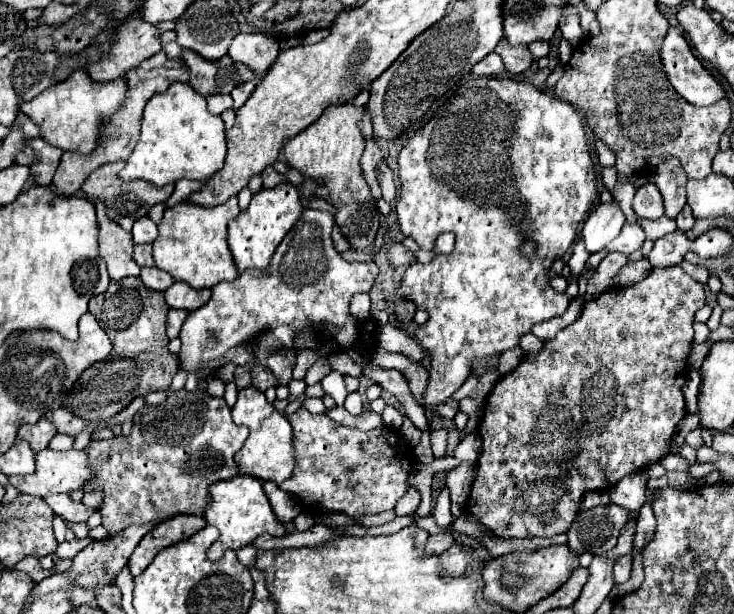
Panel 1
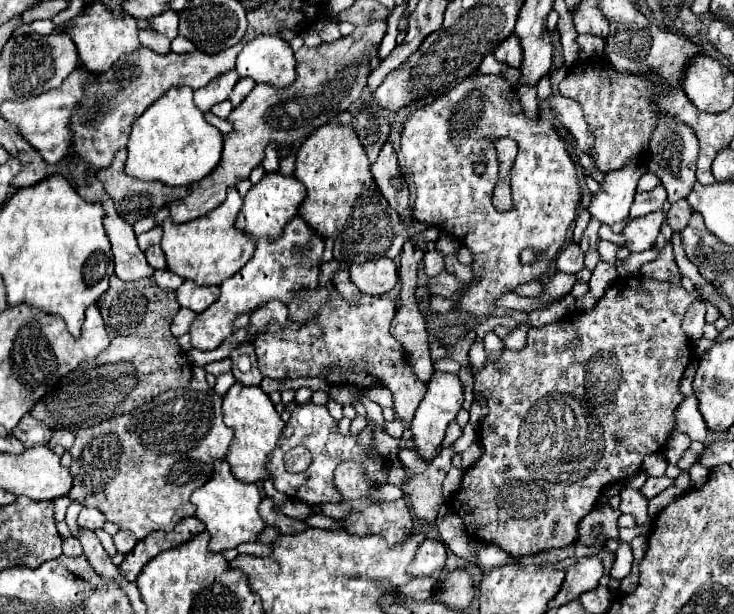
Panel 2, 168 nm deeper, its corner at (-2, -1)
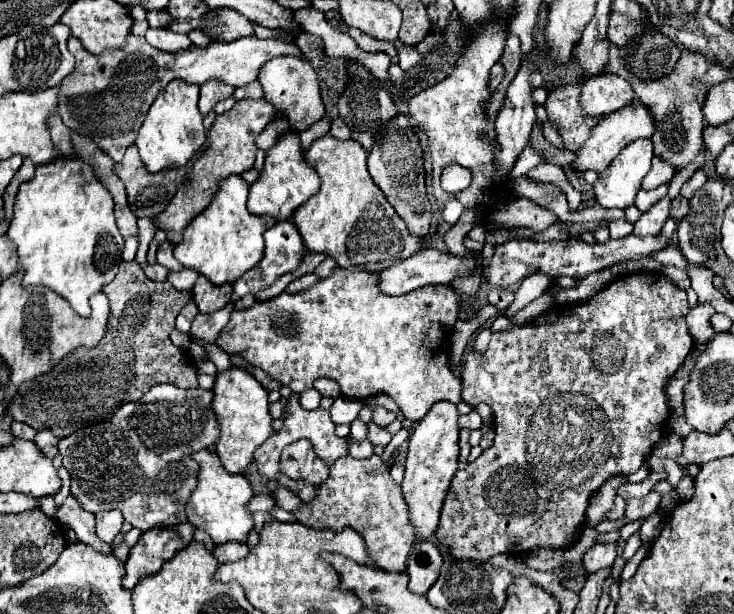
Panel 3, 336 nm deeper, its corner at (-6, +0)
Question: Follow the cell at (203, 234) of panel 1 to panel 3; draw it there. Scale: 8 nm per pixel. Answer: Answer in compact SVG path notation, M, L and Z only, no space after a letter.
M237 175L227 177L219 183L211 207L203 209L183 231L183 241L175 245L175 257L183 267L201 271L195 287L193 299L201 313L211 313L223 309L233 293L231 283L239 279L245 271L253 269L263 259L263 233L277 221L271 217L259 217L247 211L247 191L249 183Z

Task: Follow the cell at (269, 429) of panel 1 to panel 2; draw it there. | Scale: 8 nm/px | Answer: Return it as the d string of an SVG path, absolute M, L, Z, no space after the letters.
M235 382L223 396L223 420L235 432L227 454L233 476L243 482L261 482L271 478L267 470L267 460L271 458L271 452L275 450L285 424L269 396L259 386L243 386L241 382Z

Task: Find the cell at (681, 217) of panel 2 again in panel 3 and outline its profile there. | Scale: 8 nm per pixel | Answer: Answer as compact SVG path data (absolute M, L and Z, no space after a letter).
M681 195L671 201L671 217L673 217L675 221L681 221L681 219L687 215L687 209L689 209L689 201L683 199Z

